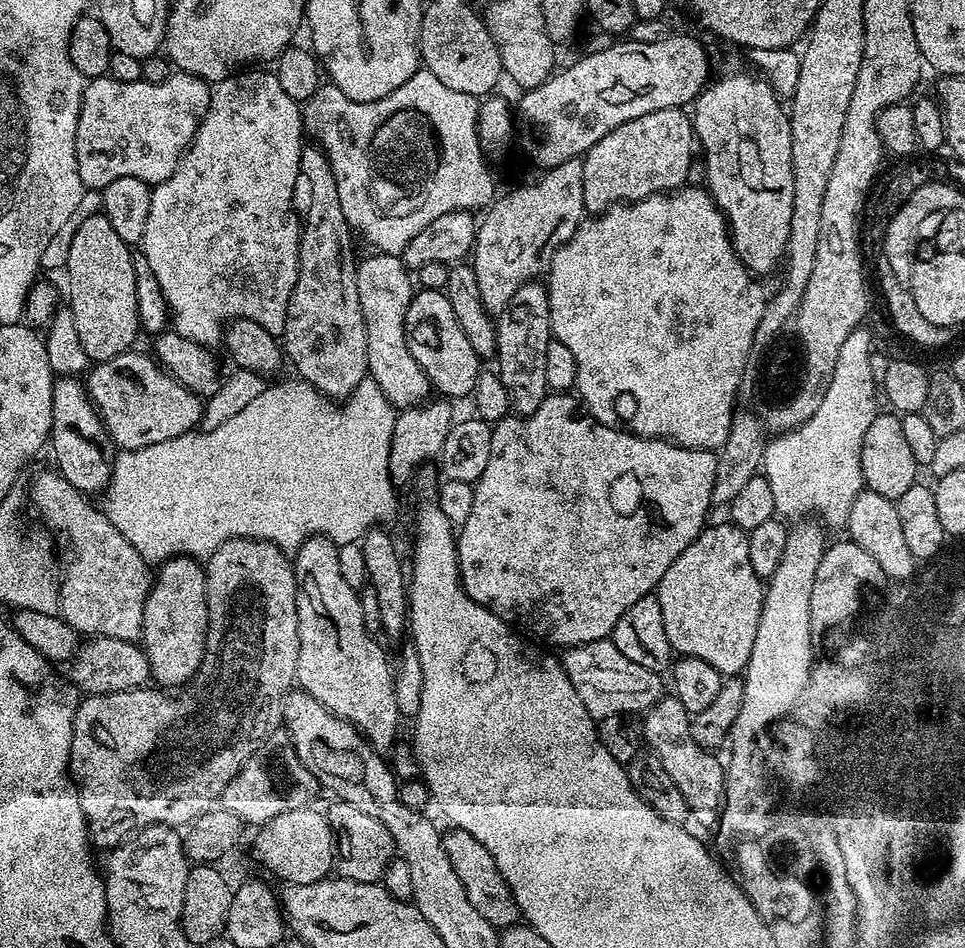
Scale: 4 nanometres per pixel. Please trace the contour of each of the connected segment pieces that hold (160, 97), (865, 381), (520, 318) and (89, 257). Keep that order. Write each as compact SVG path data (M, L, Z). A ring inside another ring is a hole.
M173 71L166 82L118 82L107 74L89 79L84 85L78 114L76 131L76 157L78 178L82 178L85 189L102 190L114 178L142 178L149 186L162 183L178 166L184 157L188 143L194 138L200 119L208 109L210 84L190 73Z
M855 328L850 338L842 342L826 398L822 398L814 418L793 432L771 439L765 447L762 475L770 482L774 506L781 517L804 518L811 514L825 525L843 529L854 500L865 490L860 461L862 438L866 438L870 422L878 415L878 381L870 374L872 336L866 329Z
M540 282L518 286L518 290L514 290L514 298L510 298L510 302L506 302L506 310L502 310L502 314L495 317L494 323L496 330L494 360L500 363L498 371L502 378L502 386L506 386L506 394L510 394L511 411L522 417L534 414L534 410L538 410L538 406L542 406L542 402L550 394L546 380L546 368L548 347L553 342L554 337L550 322L550 302L548 301L547 287Z
M100 212L81 220L72 238L64 269L68 274L68 307L74 315L82 350L93 363L129 351L140 334L132 253Z

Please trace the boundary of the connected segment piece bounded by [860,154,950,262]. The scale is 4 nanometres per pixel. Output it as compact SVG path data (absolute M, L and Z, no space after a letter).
M913 154L907 158L897 159L893 168L885 167L881 171L876 183L868 192L862 213L860 251L865 261L875 261L881 255L886 226L890 226L894 214L898 214L898 210L902 210L906 198L910 198L910 194L914 194L914 190L926 186L926 182L942 182L949 179L947 166L936 159L940 158L933 158L928 154Z

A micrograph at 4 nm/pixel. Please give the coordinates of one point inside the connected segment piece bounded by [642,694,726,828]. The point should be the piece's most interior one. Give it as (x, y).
(698, 774)

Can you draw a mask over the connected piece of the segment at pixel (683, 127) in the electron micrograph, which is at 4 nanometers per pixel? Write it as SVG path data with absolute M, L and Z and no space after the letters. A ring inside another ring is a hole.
M684 108L654 110L654 114L642 114L642 118L622 122L622 126L610 130L610 134L594 142L594 146L590 146L590 150L582 157L582 198L585 213L599 214L614 204L658 196L685 187L687 180L684 179L692 168L692 148L694 152L692 118Z

